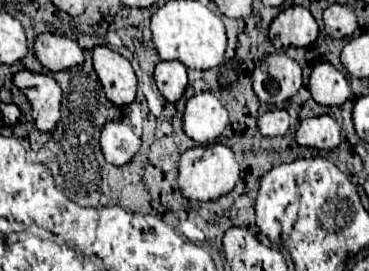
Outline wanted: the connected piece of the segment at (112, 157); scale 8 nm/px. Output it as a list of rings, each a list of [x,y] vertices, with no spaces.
[[[111,120],[111,122],[105,122],[105,126],[101,128],[99,146],[107,162],[115,166],[123,166],[141,148],[141,138],[125,122]]]

